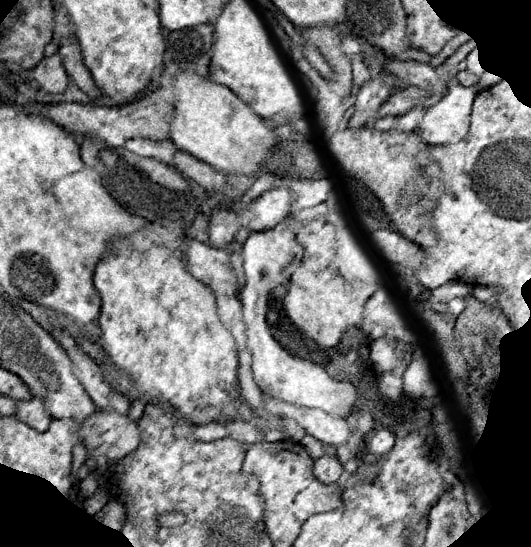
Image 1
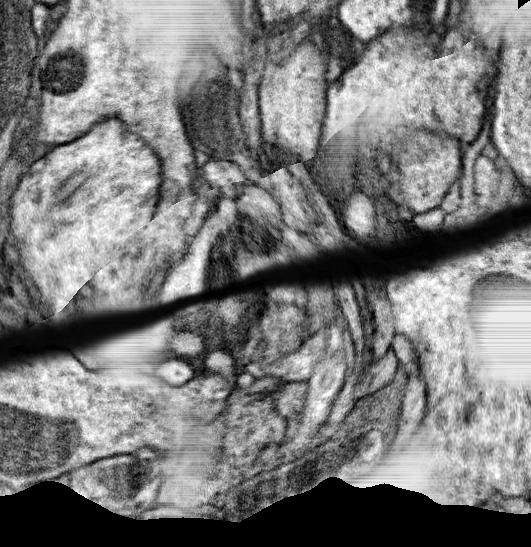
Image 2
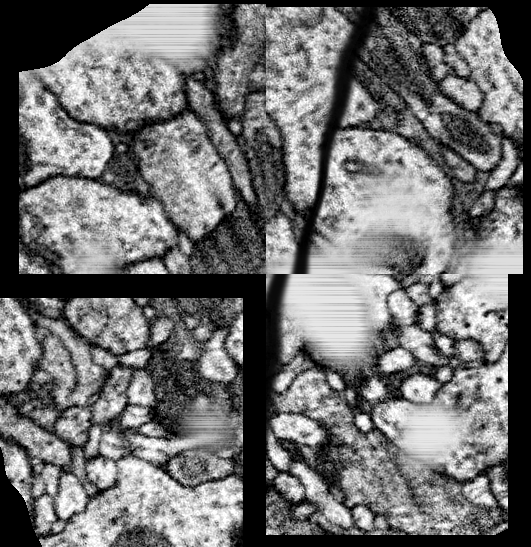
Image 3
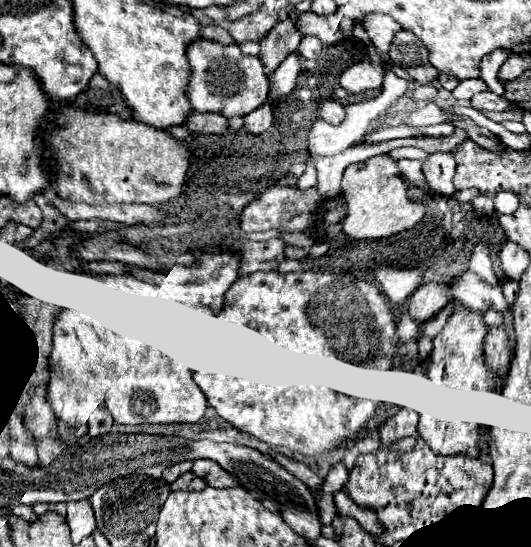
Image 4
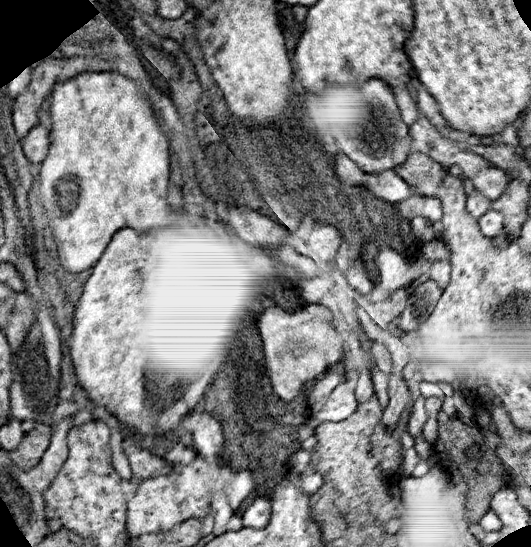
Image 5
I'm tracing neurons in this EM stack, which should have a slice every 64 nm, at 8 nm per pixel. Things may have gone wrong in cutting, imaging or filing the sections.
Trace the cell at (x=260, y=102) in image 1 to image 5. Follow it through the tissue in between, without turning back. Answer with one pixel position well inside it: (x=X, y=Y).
(x=355, y=32)

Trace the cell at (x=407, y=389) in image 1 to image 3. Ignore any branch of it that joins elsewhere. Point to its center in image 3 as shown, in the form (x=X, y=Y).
(x=300, y=429)

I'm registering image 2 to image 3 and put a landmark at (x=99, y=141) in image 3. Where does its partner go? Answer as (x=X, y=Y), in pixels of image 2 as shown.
(x=348, y=5)

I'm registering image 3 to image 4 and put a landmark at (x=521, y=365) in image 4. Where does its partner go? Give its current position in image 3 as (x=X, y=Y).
(x=501, y=366)

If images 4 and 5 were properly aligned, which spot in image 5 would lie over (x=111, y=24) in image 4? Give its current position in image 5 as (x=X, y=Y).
(x=355, y=6)

